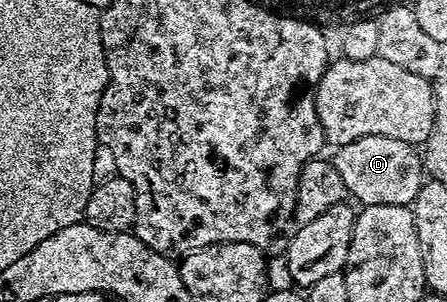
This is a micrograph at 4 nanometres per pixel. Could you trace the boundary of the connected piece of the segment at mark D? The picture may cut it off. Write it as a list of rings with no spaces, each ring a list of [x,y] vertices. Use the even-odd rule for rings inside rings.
[[[367,135],[340,146],[336,153],[333,165],[354,202],[361,201],[362,206],[412,206],[415,195],[419,195],[423,184],[423,157],[414,146],[399,139],[387,139],[387,135]]]

